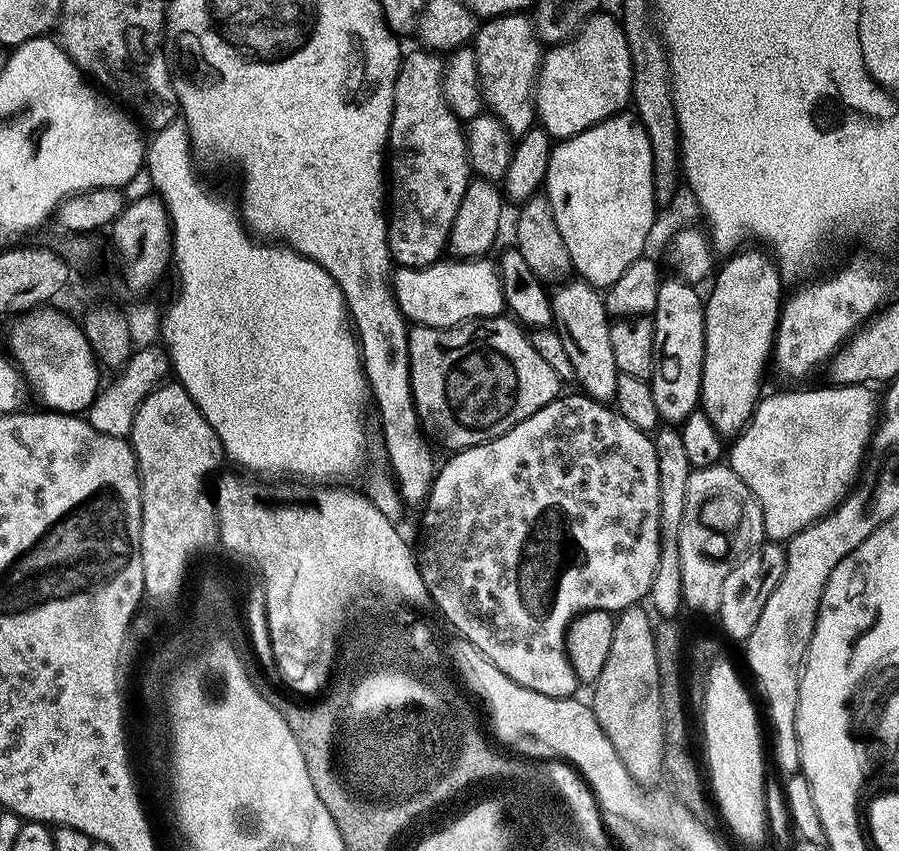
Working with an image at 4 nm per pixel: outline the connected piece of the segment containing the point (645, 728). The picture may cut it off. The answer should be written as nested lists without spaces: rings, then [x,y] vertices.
[[[655,638],[650,642],[612,642],[610,655],[606,658],[601,674],[594,682],[594,694],[590,707],[596,721],[614,746],[619,760],[638,786],[651,788],[664,778],[663,767],[663,718],[661,712],[661,688],[655,652]]]

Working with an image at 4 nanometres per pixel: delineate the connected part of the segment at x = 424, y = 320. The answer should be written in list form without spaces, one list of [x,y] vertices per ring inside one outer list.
[[[487,257],[458,258],[449,260],[450,262],[439,260],[429,266],[407,271],[410,279],[410,286],[406,290],[406,296],[408,296],[407,319],[409,321],[417,320],[418,323],[425,324],[425,329],[431,330],[433,328],[454,328],[465,322],[475,321],[477,318],[495,318],[501,315],[506,308],[505,281],[499,267],[497,270],[491,260]]]

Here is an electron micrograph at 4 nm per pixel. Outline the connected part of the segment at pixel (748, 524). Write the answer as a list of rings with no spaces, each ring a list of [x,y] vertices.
[[[724,462],[693,467],[689,481],[686,482],[686,496],[692,496],[692,504],[688,504],[688,520],[696,524],[696,516],[700,516],[700,524],[708,524],[708,528],[716,528],[716,532],[720,532],[720,540],[728,536],[728,548],[732,548],[732,552],[744,552],[748,544],[760,548],[756,540],[762,544],[766,540],[760,535],[760,519],[763,518],[763,514],[762,510],[756,512],[759,502],[752,504],[754,500],[748,500],[752,492],[750,489],[744,492],[746,488],[740,488],[741,483],[742,478],[738,478],[738,474],[734,474],[734,470]]]

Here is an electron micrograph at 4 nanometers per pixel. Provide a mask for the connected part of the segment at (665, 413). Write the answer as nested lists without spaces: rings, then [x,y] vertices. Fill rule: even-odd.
[[[665,279],[654,311],[658,344],[657,371],[651,380],[659,417],[668,424],[683,423],[700,404],[705,354],[705,303],[694,284],[672,284]]]

